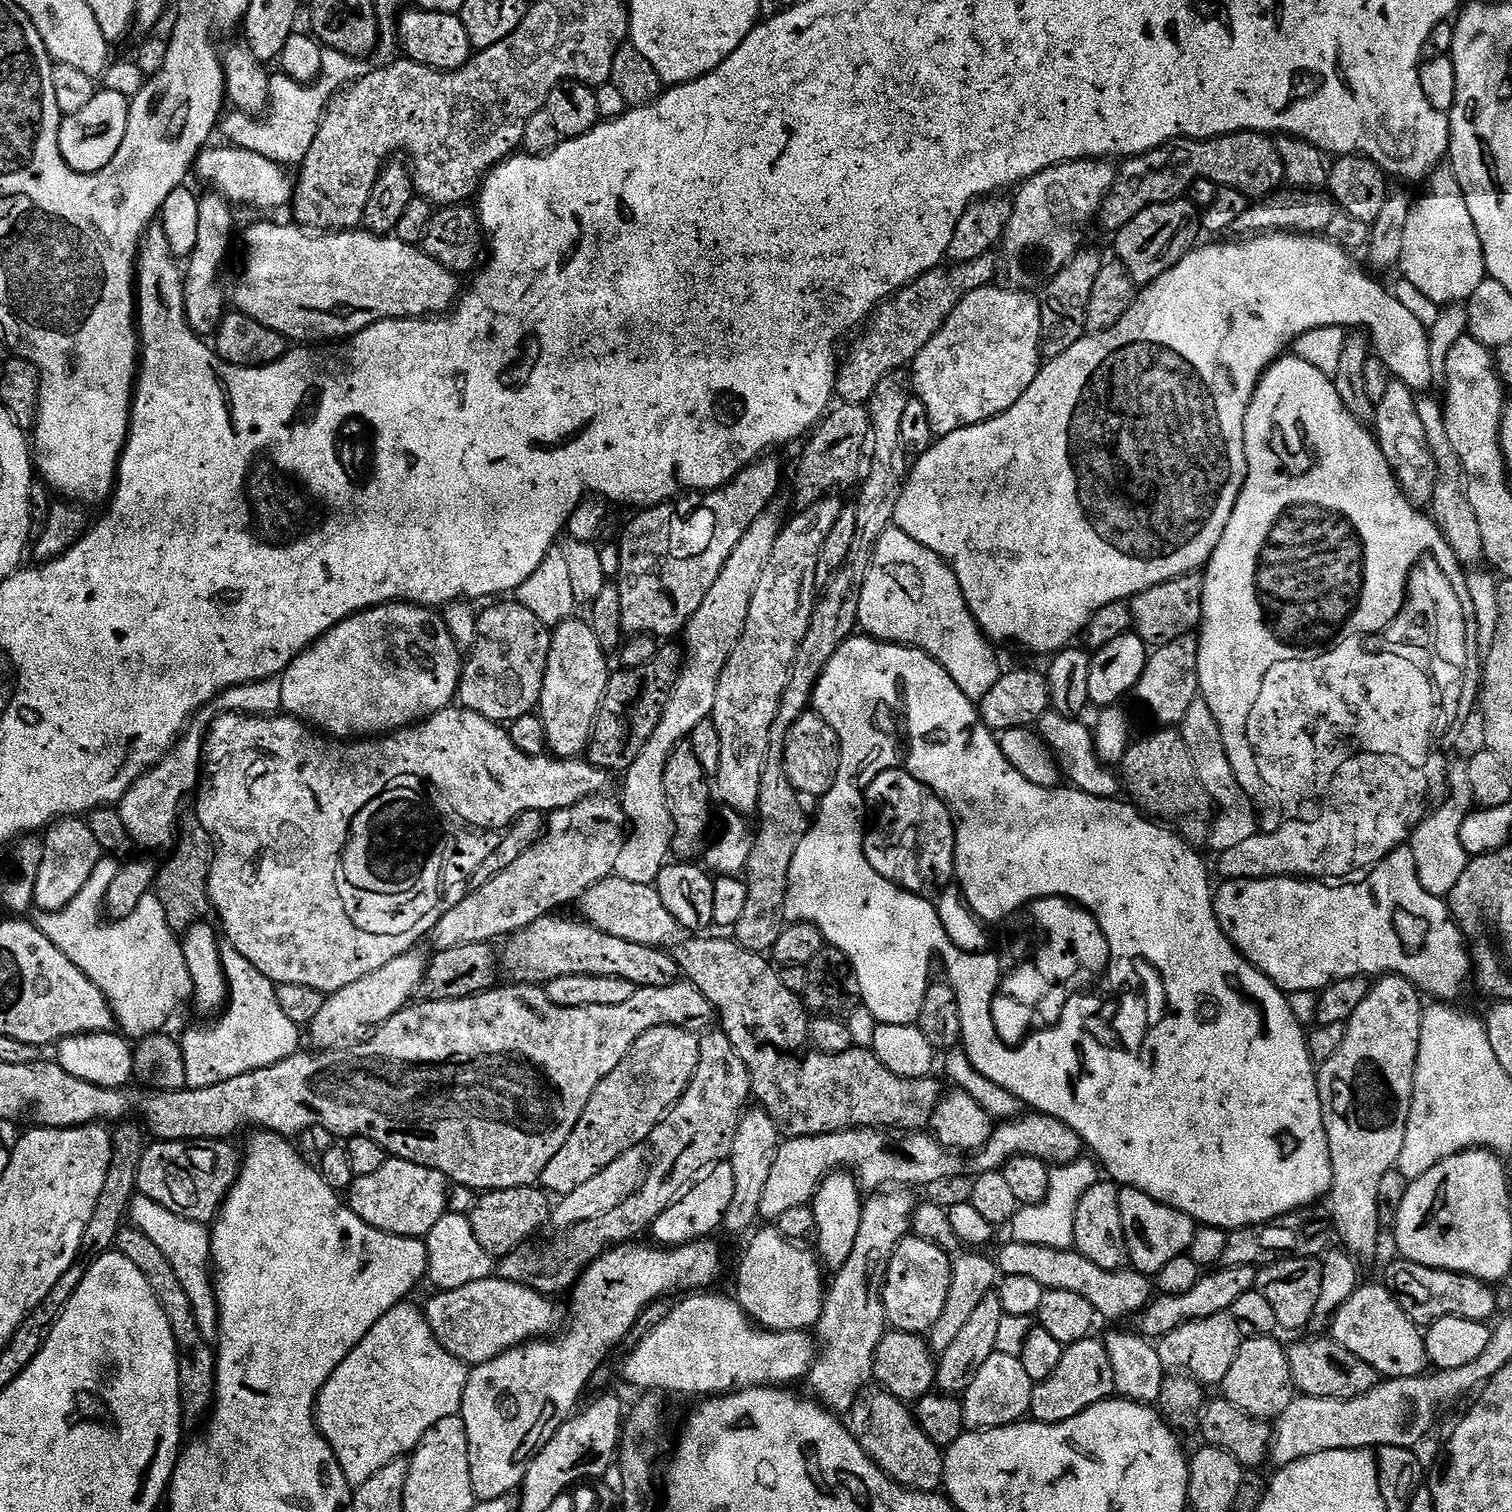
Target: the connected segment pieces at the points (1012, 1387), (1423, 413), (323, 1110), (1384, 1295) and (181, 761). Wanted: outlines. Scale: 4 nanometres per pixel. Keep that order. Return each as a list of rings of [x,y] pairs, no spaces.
[[[1004,1350],[996,1351],[990,1358],[986,1358],[982,1370],[978,1370],[974,1382],[970,1382],[962,1394],[965,1429],[1001,1428],[1023,1421],[1029,1415],[1033,1387],[1032,1379],[1026,1374],[1019,1355],[1012,1353],[1011,1356]]]
[[[1424,394],[1416,401],[1418,418],[1422,418],[1422,427],[1426,430],[1426,446],[1436,463],[1436,481],[1430,505],[1430,515],[1435,520],[1438,530],[1446,538],[1450,550],[1454,550],[1461,565],[1481,563],[1484,560],[1482,546],[1482,530],[1478,527],[1478,514],[1474,514],[1474,506],[1470,506],[1468,493],[1468,475],[1458,458],[1458,450],[1450,442],[1450,434],[1446,434],[1444,406],[1432,394]]]
[[[677,982],[670,986],[658,986],[657,988],[637,988],[634,994],[630,994],[630,998],[626,998],[626,1002],[618,1002],[618,1006],[578,1006],[571,1008],[570,1006],[558,1006],[554,1002],[550,1002],[547,991],[543,987],[534,984],[513,984],[509,986],[497,986],[490,989],[488,992],[479,992],[470,998],[458,998],[457,1000],[424,1000],[423,1002],[413,1002],[407,1008],[403,1008],[398,1014],[394,1014],[394,1018],[390,1018],[380,1029],[365,1040],[363,1044],[354,1044],[346,1048],[337,1048],[335,1050],[320,1050],[313,1054],[308,1050],[301,1050],[295,1056],[286,1058],[282,1062],[278,1062],[274,1066],[266,1066],[262,1070],[254,1070],[242,1074],[238,1078],[231,1078],[228,1082],[221,1082],[216,1086],[206,1086],[204,1089],[194,1089],[185,1087],[180,1091],[159,1090],[153,1096],[148,1096],[140,1104],[140,1112],[142,1123],[149,1133],[153,1132],[153,1137],[156,1140],[222,1140],[227,1141],[228,1136],[232,1136],[235,1132],[240,1132],[243,1128],[250,1128],[248,1130],[263,1130],[265,1132],[276,1132],[279,1136],[286,1136],[289,1138],[299,1137],[300,1133],[305,1132],[308,1128],[320,1128],[323,1132],[328,1132],[333,1138],[347,1138],[349,1136],[361,1136],[362,1138],[371,1138],[373,1142],[378,1142],[378,1146],[382,1146],[389,1157],[405,1160],[406,1162],[414,1162],[418,1166],[426,1166],[441,1172],[449,1182],[452,1184],[461,1184],[462,1186],[470,1186],[473,1192],[483,1194],[486,1192],[493,1192],[494,1190],[510,1190],[511,1188],[531,1188],[539,1181],[542,1170],[546,1170],[547,1164],[550,1163],[550,1158],[554,1158],[554,1154],[558,1154],[558,1150],[562,1150],[562,1146],[566,1146],[566,1138],[570,1138],[570,1130],[574,1130],[574,1126],[578,1126],[578,1118],[582,1118],[582,1110],[586,1110],[586,1102],[590,1102],[590,1094],[594,1094],[594,1090],[598,1090],[598,1082],[602,1082],[602,1078],[606,1078],[606,1074],[610,1074],[610,1070],[614,1070],[614,1066],[618,1066],[618,1062],[622,1062],[622,1058],[626,1058],[626,1054],[630,1050],[630,1046],[634,1046],[634,1042],[638,1042],[638,1038],[642,1038],[642,1034],[646,1034],[646,1030],[654,1030],[658,1026],[674,1026],[675,1028],[685,1028],[688,1032],[697,1034],[703,1033],[705,1030],[711,1029],[714,1024],[714,1009],[712,1003],[708,1001],[702,994],[702,990],[698,990],[693,984],[687,982]]]
[[[1380,1282],[1361,1283],[1354,1294],[1350,1294],[1346,1306],[1342,1306],[1342,1310],[1332,1318],[1330,1336],[1350,1350],[1350,1354],[1362,1358],[1362,1362],[1369,1364],[1381,1377],[1390,1380],[1425,1375],[1430,1364],[1421,1325],[1411,1320],[1406,1310],[1398,1306],[1394,1294],[1390,1294],[1390,1290]]]
[[[193,723],[176,741],[176,745],[170,749],[160,763],[155,764],[151,770],[136,779],[135,784],[128,793],[126,793],[118,805],[122,819],[124,819],[126,830],[132,837],[133,845],[144,848],[166,848],[168,849],[175,843],[176,831],[179,823],[179,817],[184,807],[184,799],[191,797],[199,787],[200,777],[202,775],[202,757],[206,743],[205,725]]]

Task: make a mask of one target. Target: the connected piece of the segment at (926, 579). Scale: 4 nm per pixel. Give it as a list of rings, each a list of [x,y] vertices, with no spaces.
[[[888,528],[886,534],[878,538],[872,565],[862,586],[862,598],[858,602],[858,618],[859,627],[872,639],[902,644],[905,648],[917,648],[934,658],[934,662],[938,662],[942,670],[946,670],[946,674],[954,678],[958,690],[962,690],[962,694],[966,694],[966,698],[974,702],[981,700],[1002,675],[1002,667],[996,661],[997,649],[980,629],[980,623],[970,614],[952,567],[938,554],[934,554],[934,550],[926,550],[922,542],[914,542],[914,538],[910,538],[910,534],[906,534],[901,528]]]

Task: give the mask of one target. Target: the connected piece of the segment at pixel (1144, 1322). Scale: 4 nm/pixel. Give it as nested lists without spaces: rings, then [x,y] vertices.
[[[1234,1266],[1233,1268],[1217,1267],[1207,1274],[1201,1275],[1198,1286],[1189,1290],[1187,1294],[1177,1296],[1157,1295],[1139,1313],[1140,1327],[1138,1332],[1147,1338],[1159,1338],[1178,1330],[1183,1324],[1189,1324],[1202,1318],[1210,1318],[1214,1314],[1228,1312],[1242,1298],[1242,1294],[1253,1291],[1256,1287],[1257,1269],[1250,1266]]]

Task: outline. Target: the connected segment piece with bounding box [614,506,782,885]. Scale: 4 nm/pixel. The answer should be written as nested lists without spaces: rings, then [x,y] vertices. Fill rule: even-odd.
[[[776,506],[769,507],[767,512],[754,518],[750,530],[742,534],[742,542],[734,546],[726,566],[722,566],[718,582],[710,586],[710,594],[702,598],[702,606],[698,606],[698,610],[684,627],[684,666],[680,669],[680,677],[670,694],[670,702],[666,702],[666,710],[658,722],[658,730],[650,734],[650,742],[642,746],[642,754],[634,758],[634,766],[630,766],[622,776],[622,807],[625,821],[630,827],[626,832],[622,854],[618,854],[618,859],[614,861],[614,875],[626,878],[626,882],[655,885],[658,874],[673,855],[672,842],[676,839],[676,827],[666,806],[666,762],[670,762],[670,754],[674,754],[676,747],[691,737],[694,726],[712,715],[722,670],[734,646],[742,638],[746,614],[750,614],[750,598],[754,598],[754,589],[762,579],[762,570],[766,567],[766,562],[770,562],[770,553],[774,551],[774,542],[778,542],[781,527],[782,519],[780,520],[780,512]]]

